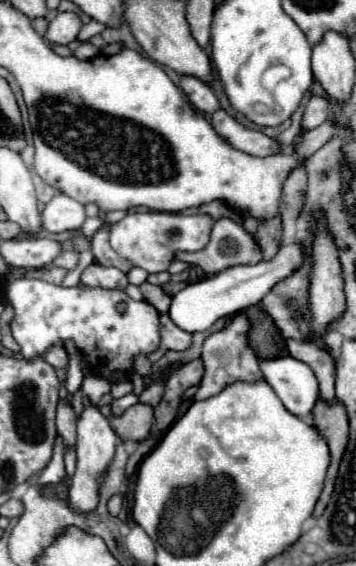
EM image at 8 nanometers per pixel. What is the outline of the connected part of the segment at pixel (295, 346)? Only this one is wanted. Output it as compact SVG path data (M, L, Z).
M286 339L286 347L290 357L306 363L316 379L318 379L318 387L320 387L320 401L334 405L336 397L334 397L334 359L330 353L322 351L316 343L310 341L294 341L294 339Z

